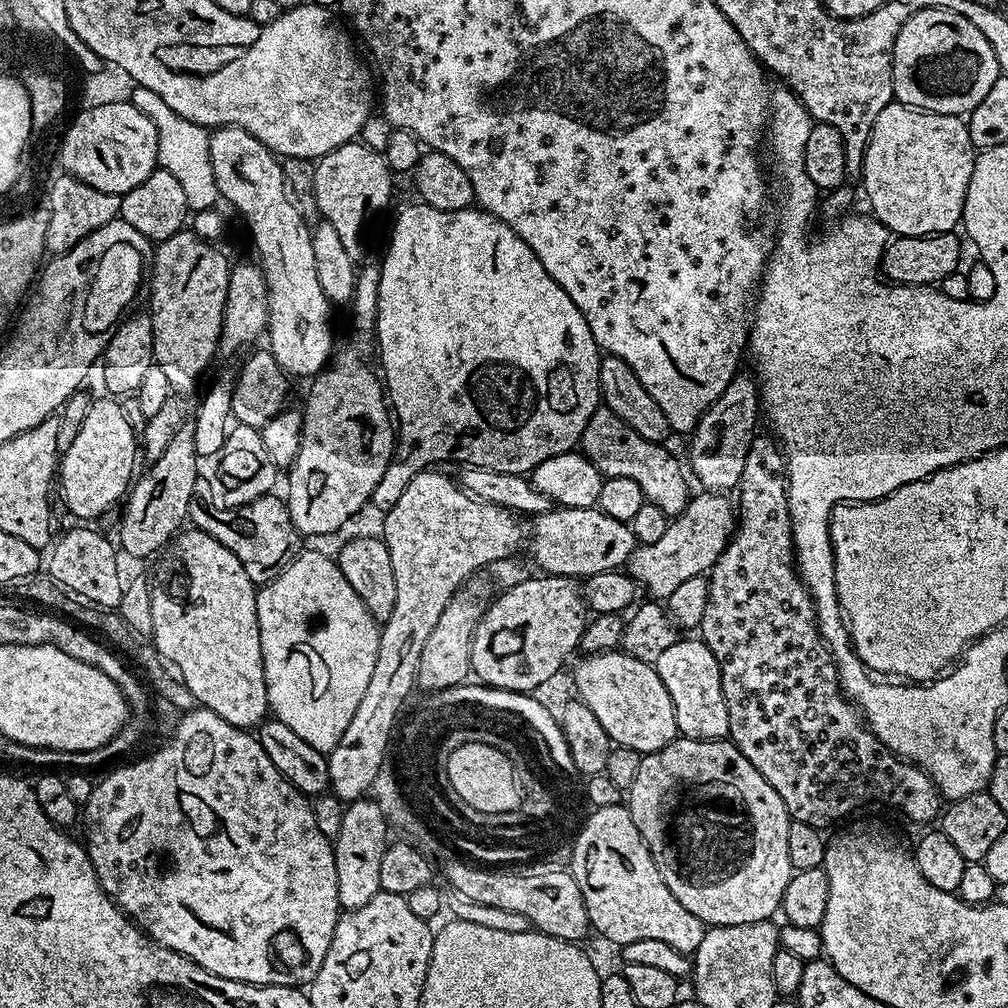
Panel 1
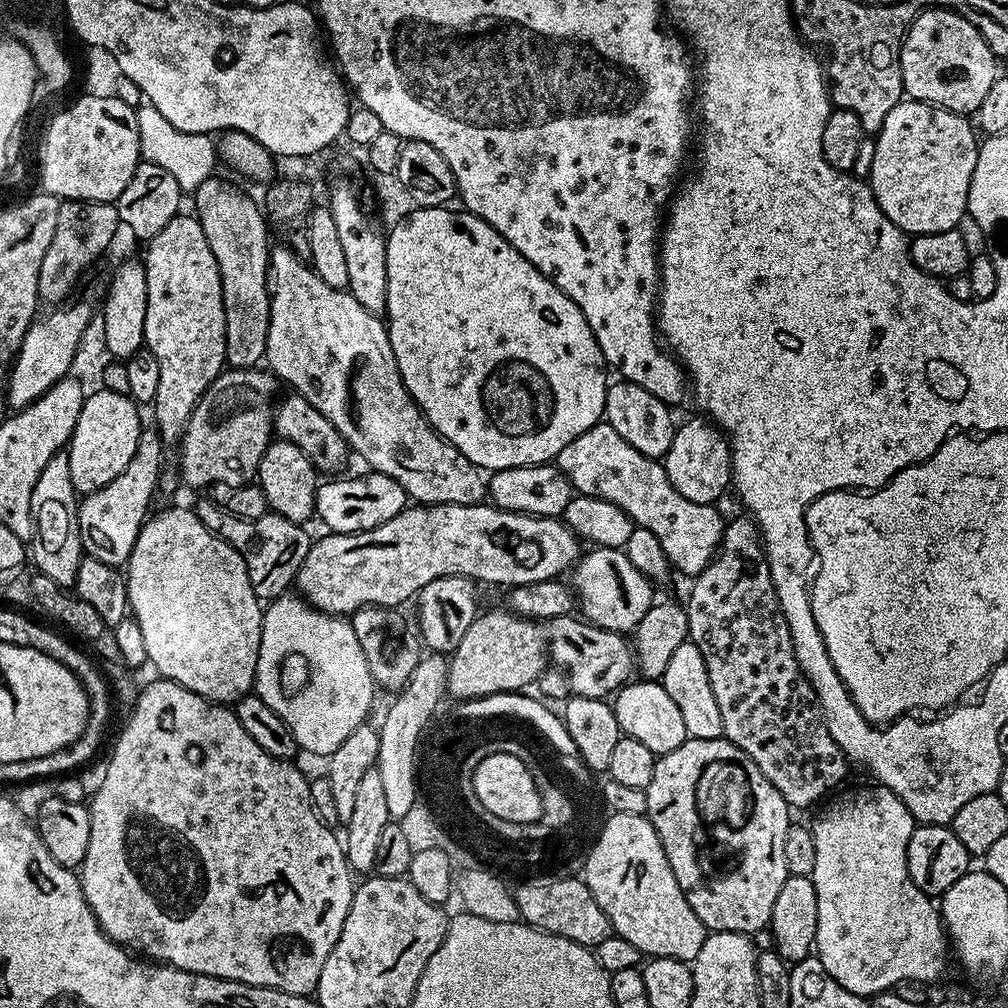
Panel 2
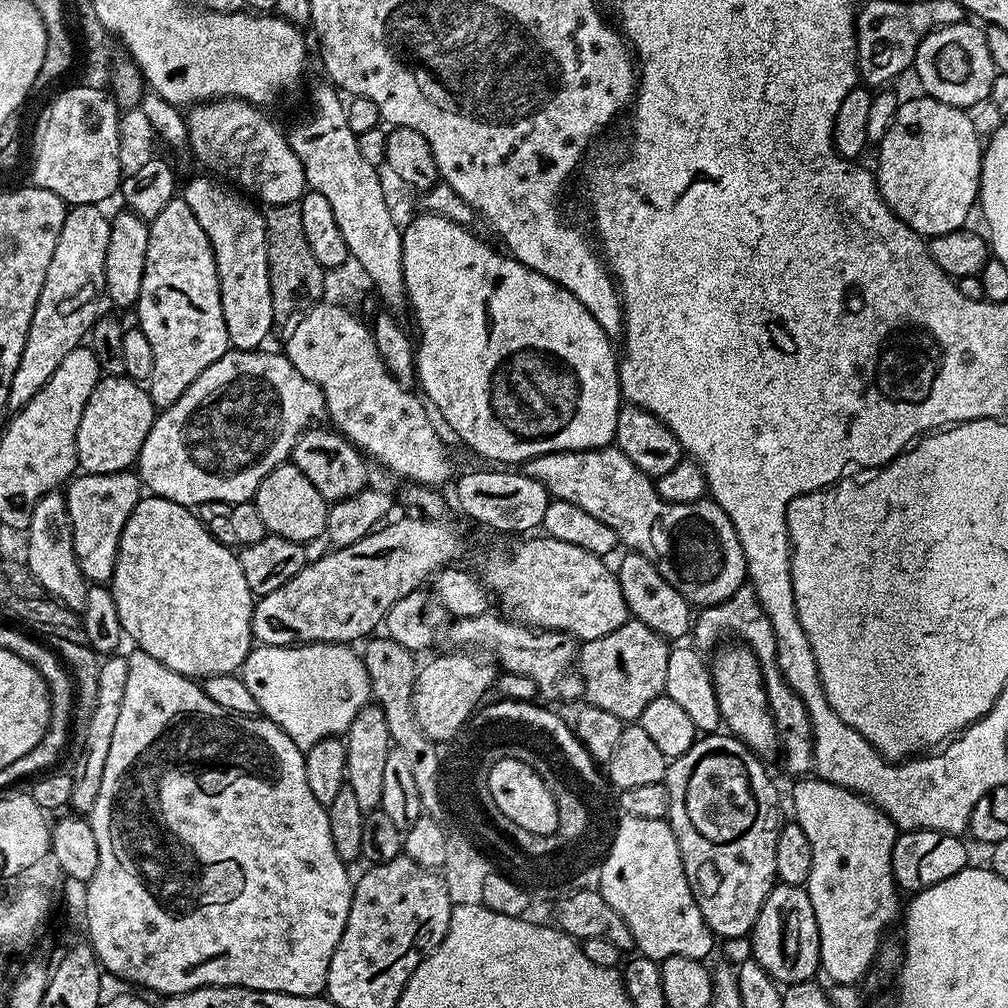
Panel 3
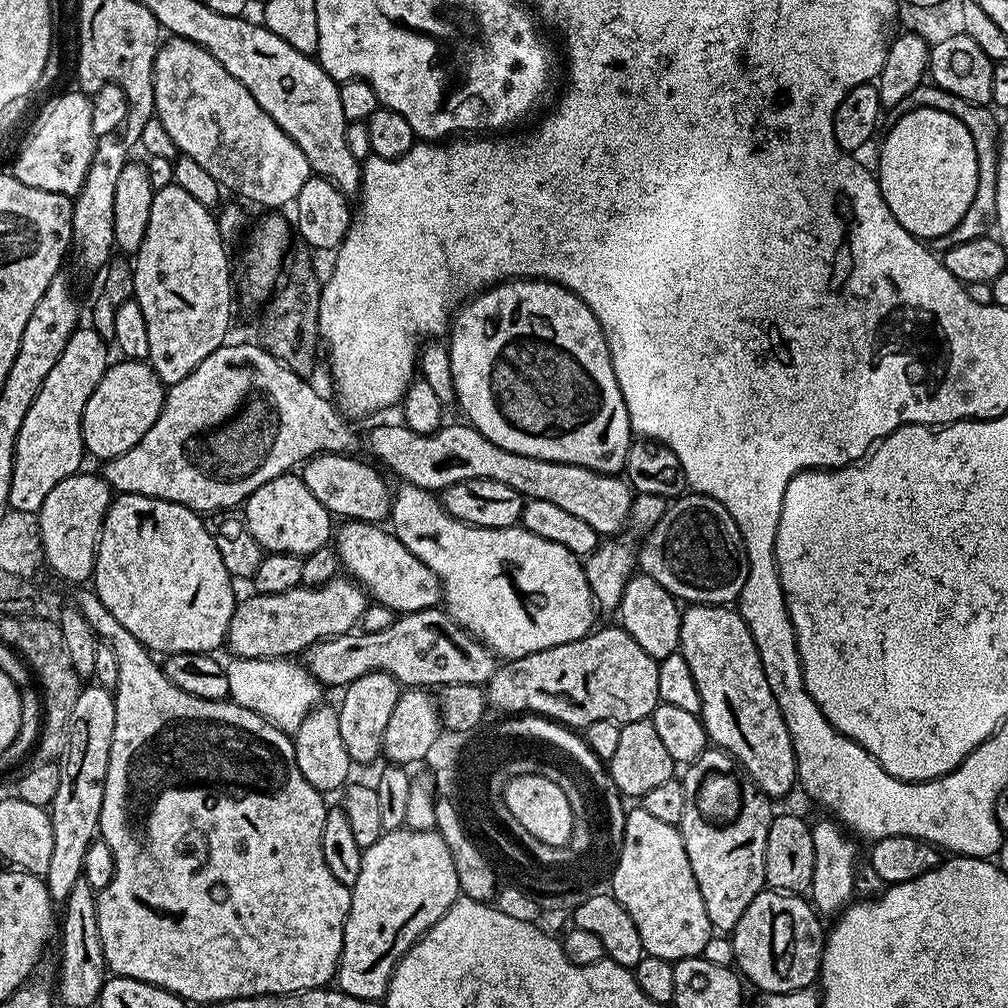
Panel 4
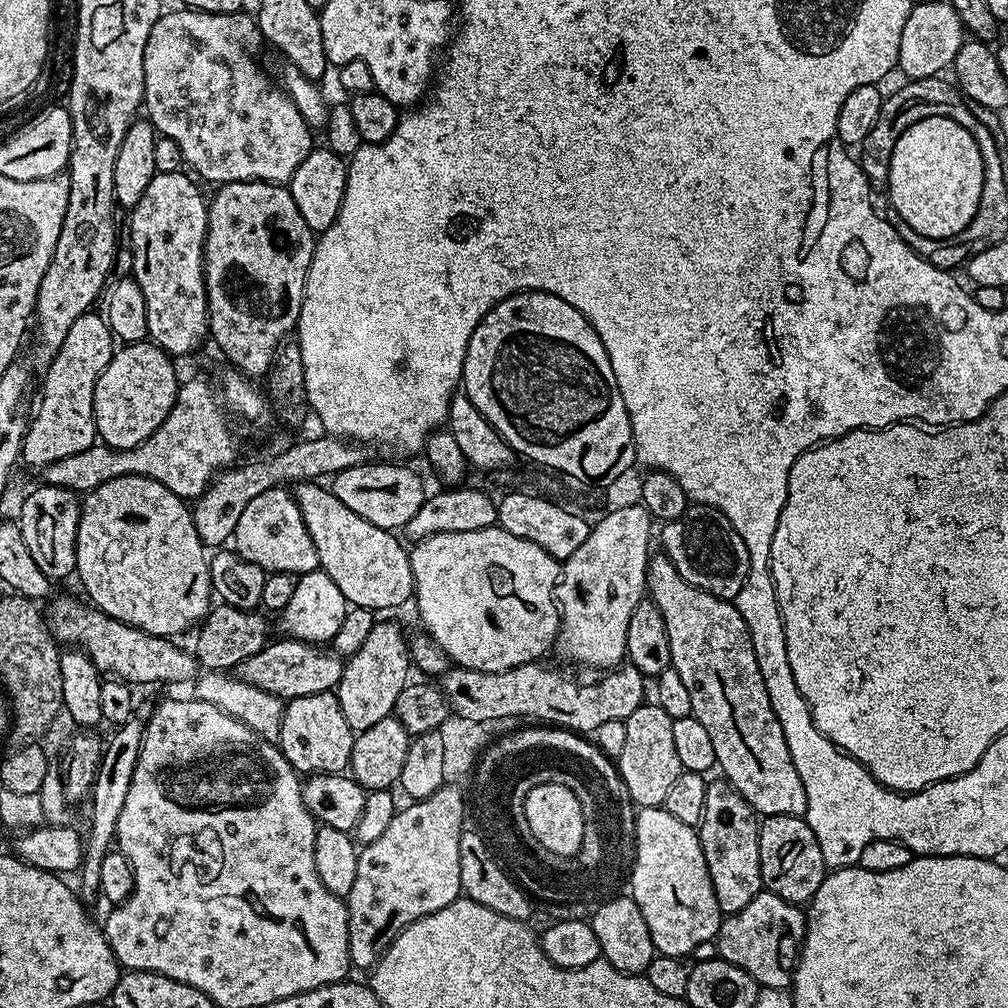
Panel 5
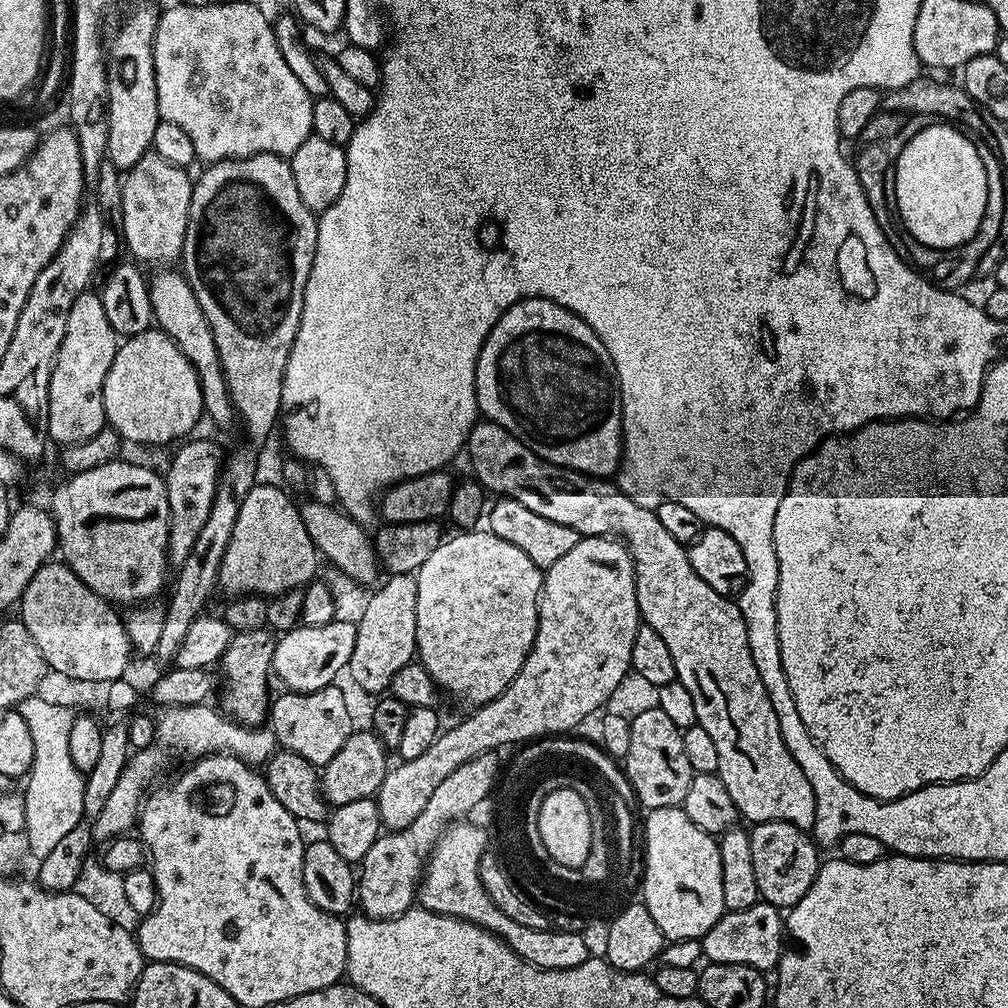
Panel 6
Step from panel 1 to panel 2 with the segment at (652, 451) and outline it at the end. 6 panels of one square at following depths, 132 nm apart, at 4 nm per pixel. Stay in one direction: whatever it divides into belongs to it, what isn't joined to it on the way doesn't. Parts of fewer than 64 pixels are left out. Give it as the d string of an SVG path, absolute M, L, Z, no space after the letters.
M601 422L578 434L574 442L558 450L554 463L579 495L606 498L606 502L614 502L614 506L626 510L635 527L650 530L654 538L662 542L669 565L687 578L699 576L716 557L726 523L725 517L720 517L719 507L686 502L686 498L670 486L663 463L638 454L614 426Z

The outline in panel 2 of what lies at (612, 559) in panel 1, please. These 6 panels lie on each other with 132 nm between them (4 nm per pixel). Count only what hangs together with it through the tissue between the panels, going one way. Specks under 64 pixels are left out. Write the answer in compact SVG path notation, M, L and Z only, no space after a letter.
M488 502L478 504L421 504L405 506L390 522L374 530L342 534L324 534L306 554L306 562L294 581L299 595L319 612L347 617L359 608L399 609L430 582L443 576L466 576L484 584L533 584L563 577L582 555L582 541L555 516L531 516L525 512L507 512Z

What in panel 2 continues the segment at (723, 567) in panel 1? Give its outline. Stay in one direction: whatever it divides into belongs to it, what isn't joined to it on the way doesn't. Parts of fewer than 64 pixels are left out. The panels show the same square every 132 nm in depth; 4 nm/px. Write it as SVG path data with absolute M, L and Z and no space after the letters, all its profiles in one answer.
M740 514L737 520L729 519L724 525L716 557L691 584L692 589L686 599L688 640L698 646L698 650L702 650L702 662L706 662L710 690L714 690L718 714L722 714L723 739L746 753L754 766L762 770L770 786L774 786L774 790L778 790L778 794L782 794L784 801L793 809L808 808L816 803L819 805L825 797L841 787L839 784L848 776L850 761L834 738L830 738L830 730L826 730L824 725L824 715L820 712L816 692L802 674L798 658L794 658L790 626L786 626L786 618L774 594L774 582L770 582L770 566L764 557L764 541L755 520L744 514Z

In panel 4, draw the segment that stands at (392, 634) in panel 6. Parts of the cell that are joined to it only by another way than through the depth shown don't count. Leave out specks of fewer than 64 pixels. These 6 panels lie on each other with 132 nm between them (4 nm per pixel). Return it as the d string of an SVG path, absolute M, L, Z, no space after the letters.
M371 672L343 689L344 696L338 703L338 727L342 734L342 742L346 742L346 754L350 754L353 765L368 764L382 752L382 736L386 734L386 722L390 722L390 714L394 706L398 706L398 698L402 685L390 674Z

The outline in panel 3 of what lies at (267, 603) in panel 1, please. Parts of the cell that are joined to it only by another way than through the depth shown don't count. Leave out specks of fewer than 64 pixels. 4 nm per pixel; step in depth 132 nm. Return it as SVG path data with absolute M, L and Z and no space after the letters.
M260 644L253 647L248 656L244 659L244 664L238 670L239 678L246 684L246 689L253 694L259 711L263 713L267 719L274 721L279 728L290 738L290 742L294 742L294 746L298 746L302 750L314 746L314 742L322 742L331 736L340 736L347 733L350 722L354 722L354 718L358 714L358 710L362 710L370 700L370 689L368 687L368 675L364 669L364 661L359 651L355 652L355 647L347 644L294 644L292 647L286 646L270 646L269 644Z

